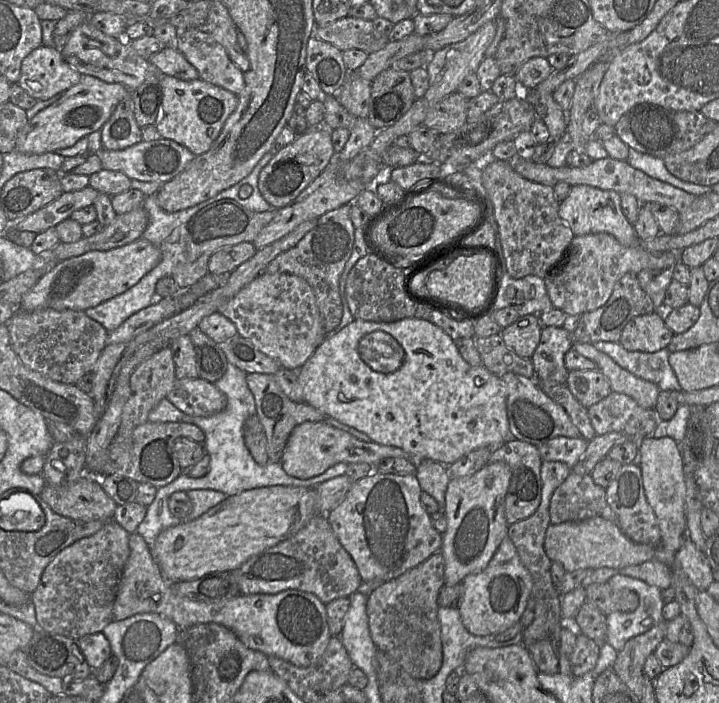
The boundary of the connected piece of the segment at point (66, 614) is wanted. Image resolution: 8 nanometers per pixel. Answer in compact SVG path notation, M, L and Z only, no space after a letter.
M111 519L94 535L74 542L55 556L43 571L38 587L30 594L42 630L77 641L85 635L103 632L114 621L113 606L117 589L130 554L129 536L124 528Z

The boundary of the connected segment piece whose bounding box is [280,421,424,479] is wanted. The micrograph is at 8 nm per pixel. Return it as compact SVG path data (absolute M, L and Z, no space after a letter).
M324 421L304 422L296 426L291 432L280 464L289 476L309 479L324 473L328 468L338 463L375 465L386 458L403 458L414 466L417 466L424 459L394 446L361 441L343 430L326 424Z

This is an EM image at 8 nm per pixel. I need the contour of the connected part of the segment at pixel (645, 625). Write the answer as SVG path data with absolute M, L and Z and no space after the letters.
M616 574L609 581L614 589L628 589L638 595L639 603L632 612L616 611L606 616L607 643L620 651L626 642L663 621L661 589L629 576Z

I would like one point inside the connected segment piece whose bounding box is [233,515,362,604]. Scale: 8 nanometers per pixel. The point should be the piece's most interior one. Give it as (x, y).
(312, 560)

